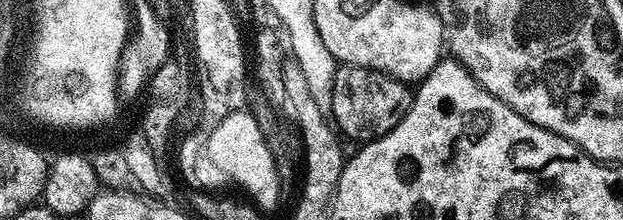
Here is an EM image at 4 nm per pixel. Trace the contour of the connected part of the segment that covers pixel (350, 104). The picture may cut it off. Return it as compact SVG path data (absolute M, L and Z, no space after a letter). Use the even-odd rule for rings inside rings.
M337 65L334 76L331 121L345 139L356 143L372 142L390 132L410 108L413 91L403 82L370 68Z

